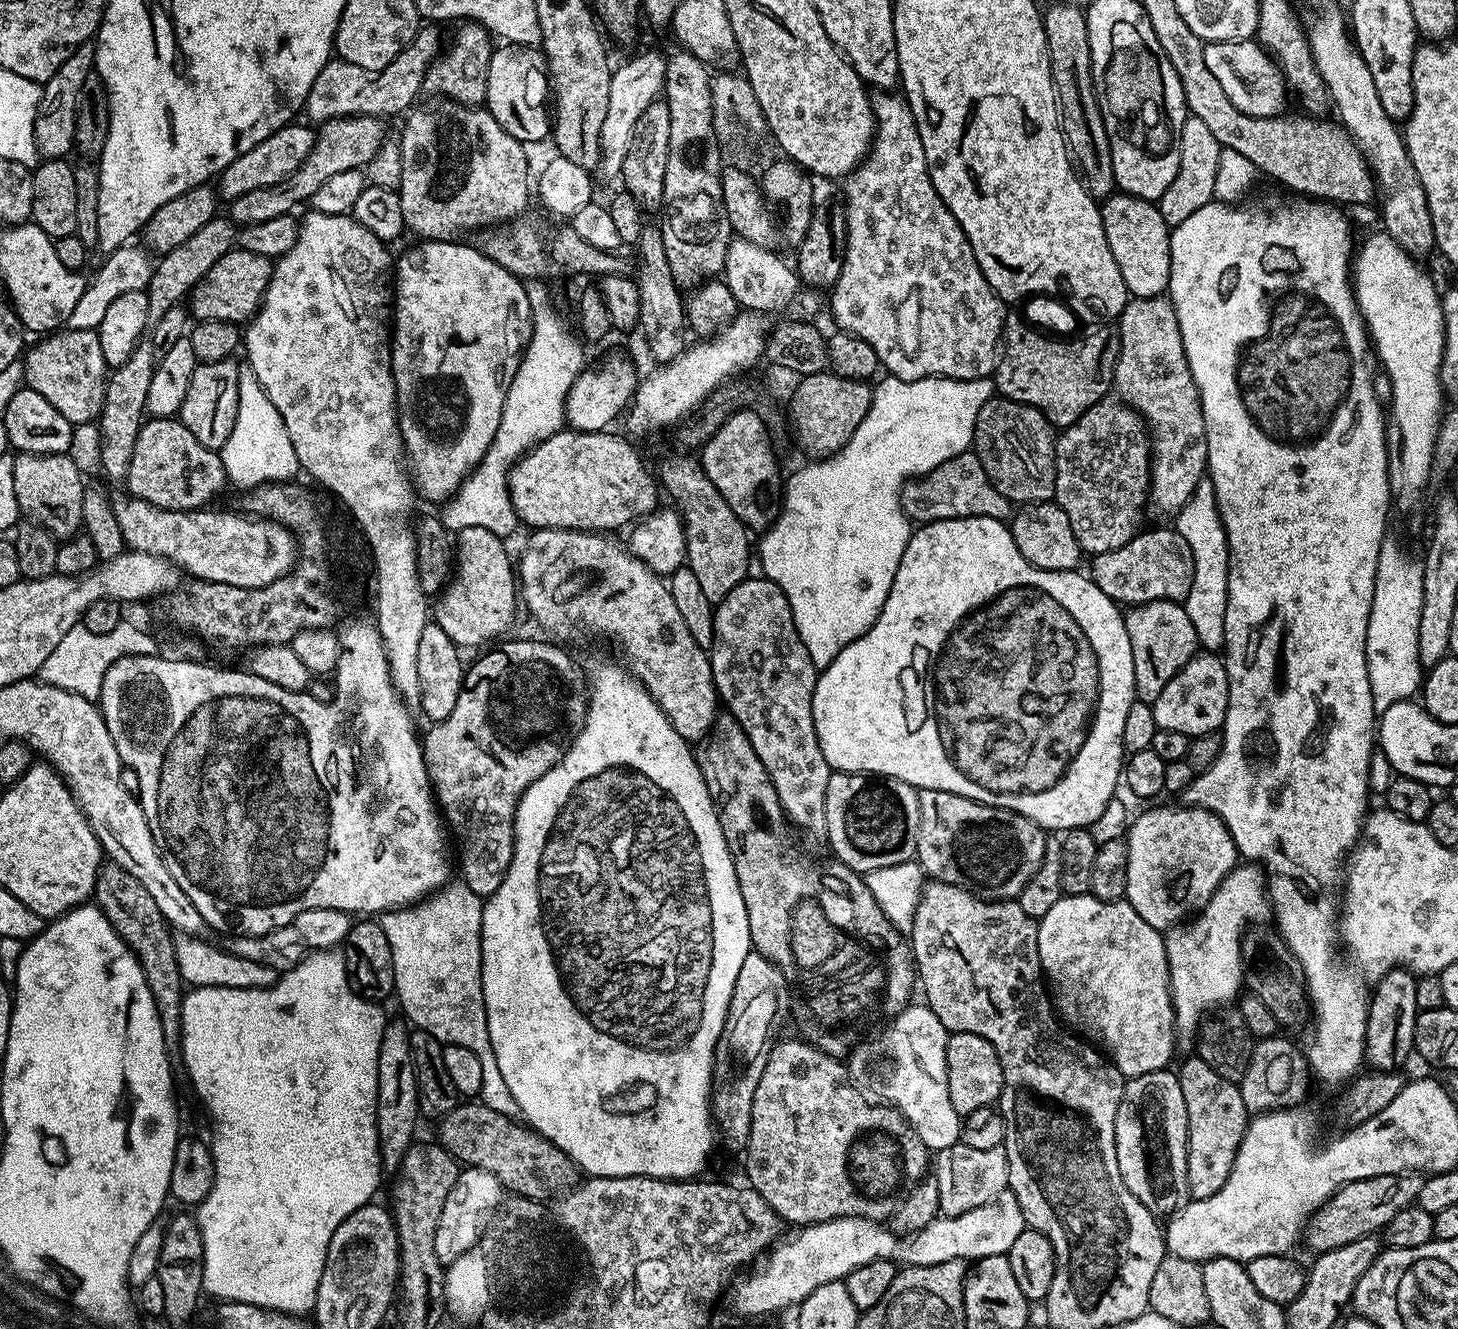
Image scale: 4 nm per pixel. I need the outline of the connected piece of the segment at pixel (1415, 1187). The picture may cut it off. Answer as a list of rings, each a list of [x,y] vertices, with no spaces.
[[[1386,1174],[1374,1178],[1362,1178],[1350,1182],[1338,1189],[1325,1204],[1313,1213],[1308,1221],[1303,1243],[1308,1243],[1312,1254],[1338,1250],[1338,1246],[1346,1246],[1357,1238],[1377,1235],[1402,1210],[1416,1203],[1418,1194],[1422,1190],[1425,1177],[1420,1174]]]

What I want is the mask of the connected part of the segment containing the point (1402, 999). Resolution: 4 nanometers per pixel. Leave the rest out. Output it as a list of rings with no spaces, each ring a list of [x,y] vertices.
[[[1407,968],[1390,970],[1381,980],[1375,981],[1368,1002],[1366,1034],[1364,1035],[1364,1059],[1369,1069],[1378,1072],[1395,1072],[1403,1069],[1408,1055],[1414,1052],[1414,1026],[1418,1006],[1417,977]]]

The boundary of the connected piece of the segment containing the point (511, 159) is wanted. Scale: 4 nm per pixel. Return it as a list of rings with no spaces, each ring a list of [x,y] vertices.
[[[443,98],[433,99],[432,104],[421,103],[413,107],[411,111],[403,117],[404,129],[398,133],[398,139],[402,146],[402,182],[400,183],[398,193],[402,206],[402,218],[404,227],[409,233],[417,232],[420,238],[424,240],[452,240],[459,232],[475,233],[477,230],[483,230],[489,226],[500,226],[505,222],[511,222],[525,215],[524,207],[528,204],[528,156],[525,145],[521,141],[514,139],[502,126],[498,126],[496,119],[489,114],[487,107],[473,106],[470,104],[459,104],[453,100]]]

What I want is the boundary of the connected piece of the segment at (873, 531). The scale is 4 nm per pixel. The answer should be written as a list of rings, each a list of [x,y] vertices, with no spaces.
[[[885,375],[883,379],[884,381],[880,385],[878,383],[875,385],[870,410],[866,414],[866,418],[862,418],[862,426],[858,426],[858,430],[854,430],[850,442],[846,442],[846,446],[842,446],[832,456],[821,459],[819,462],[808,462],[805,468],[798,469],[789,480],[787,477],[782,488],[780,513],[776,516],[775,522],[759,537],[760,544],[758,540],[758,564],[760,560],[761,566],[764,567],[763,575],[774,581],[786,594],[786,598],[790,602],[790,610],[794,614],[798,634],[806,646],[806,651],[810,653],[810,662],[814,662],[817,670],[828,668],[830,662],[834,662],[834,658],[838,658],[841,650],[850,646],[850,642],[862,638],[862,634],[866,634],[870,630],[870,626],[874,626],[874,622],[890,594],[894,574],[902,562],[902,554],[914,531],[900,501],[900,491],[909,480],[923,476],[927,469],[936,468],[942,462],[969,451],[973,447],[972,439],[976,429],[978,410],[982,410],[982,406],[986,406],[986,402],[993,399],[994,396],[993,381],[987,376],[977,380],[955,380],[949,376],[927,376],[921,380],[903,380],[897,376]]]

